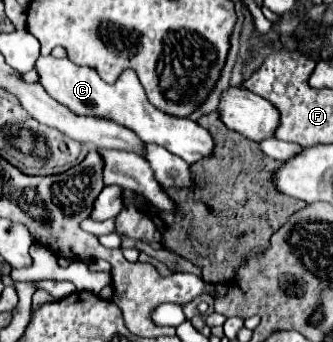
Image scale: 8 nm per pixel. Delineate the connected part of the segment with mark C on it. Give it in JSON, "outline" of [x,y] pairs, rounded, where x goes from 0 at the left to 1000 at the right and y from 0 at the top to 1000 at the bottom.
{"outline":[[[153,161],[117,167],[105,184],[105,208],[111,208],[117,243],[135,254],[135,266],[231,336],[303,342],[303,348],[357,360],[357,365],[393,377],[423,412],[471,418],[483,430],[495,430],[508,447],[556,465],[562,477],[586,477],[640,442],[640,401],[622,389],[622,377],[592,365],[580,348],[526,342],[526,336],[489,330],[465,307],[453,307],[447,289],[435,289],[435,266],[429,266],[417,231],[393,208],[369,213],[369,225],[357,225],[351,243],[327,249],[291,219],[285,202],[237,196],[219,178],[207,178],[201,167],[165,173]]]}

